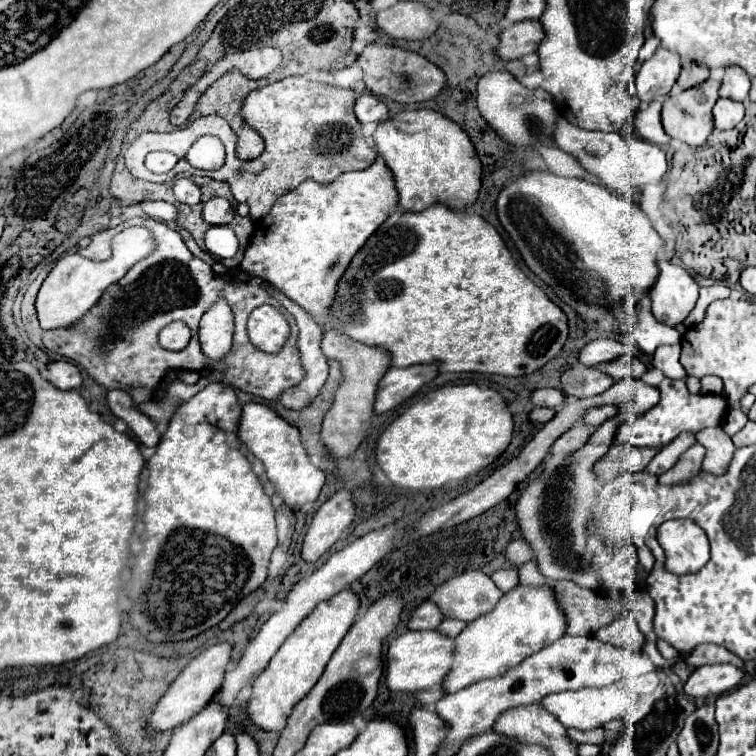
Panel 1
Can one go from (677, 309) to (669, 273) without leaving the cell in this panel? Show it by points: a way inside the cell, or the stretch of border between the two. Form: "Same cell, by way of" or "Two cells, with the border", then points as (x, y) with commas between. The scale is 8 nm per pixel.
Same cell, by way of (679, 307)

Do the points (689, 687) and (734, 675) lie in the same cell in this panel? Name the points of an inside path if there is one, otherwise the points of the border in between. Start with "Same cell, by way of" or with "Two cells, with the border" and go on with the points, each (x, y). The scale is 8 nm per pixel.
Same cell, by way of (701, 678), (718, 684)

